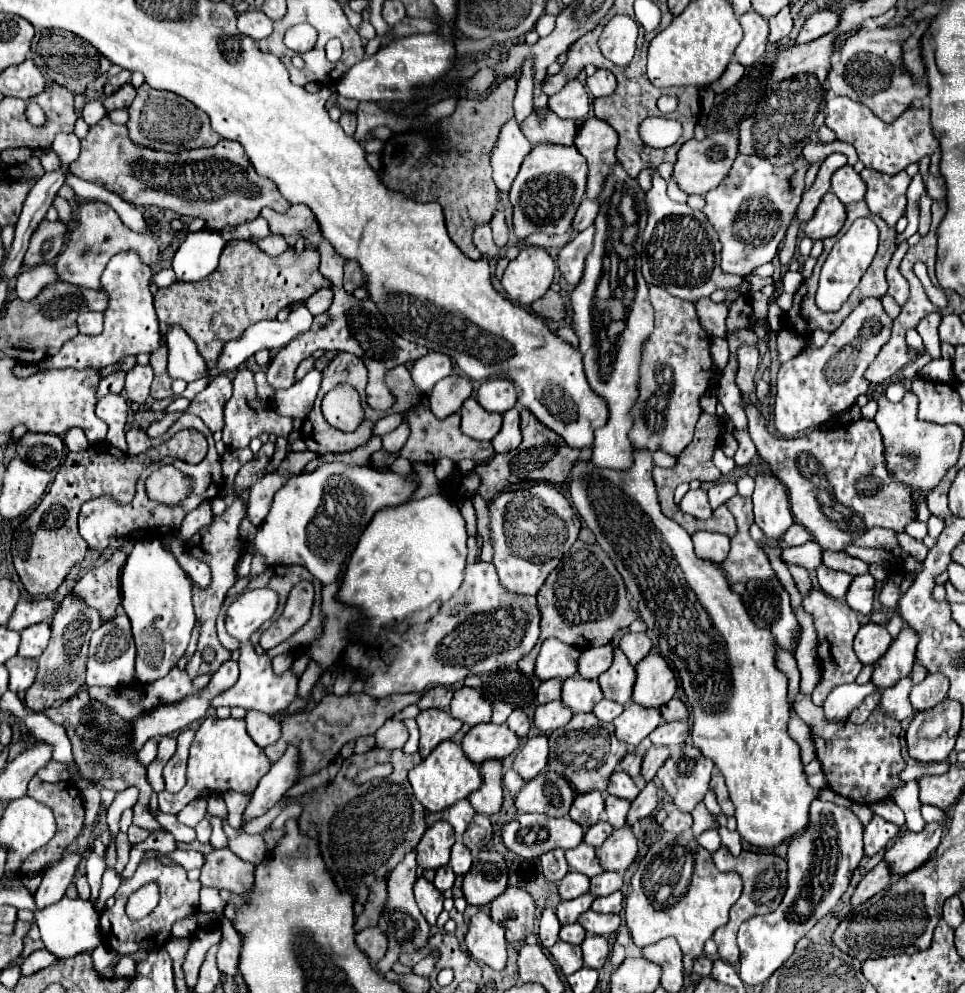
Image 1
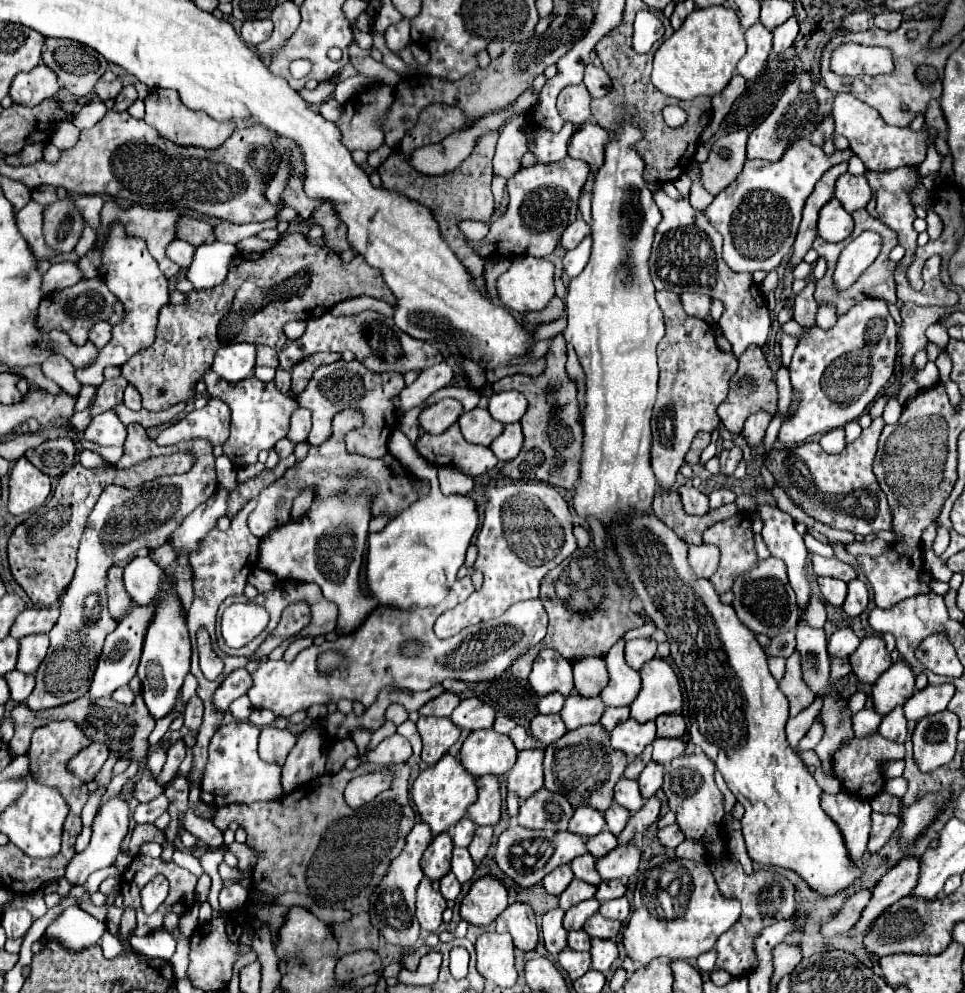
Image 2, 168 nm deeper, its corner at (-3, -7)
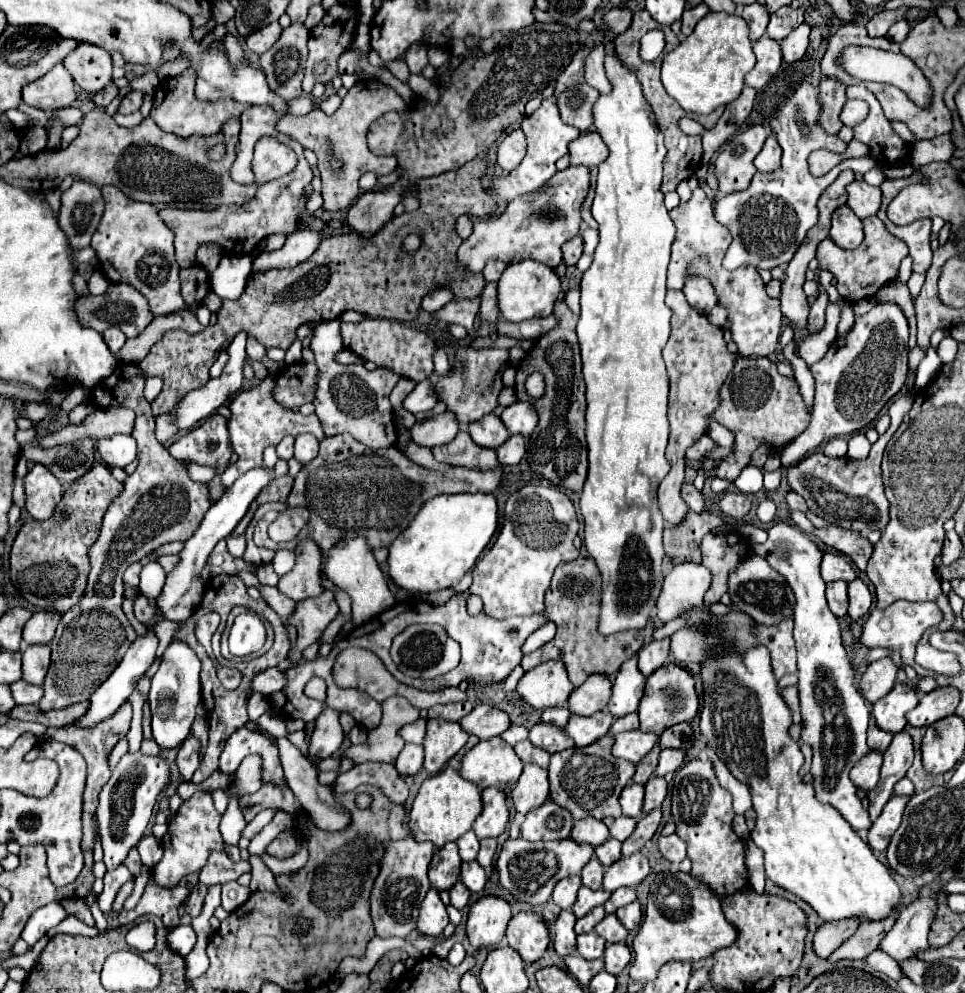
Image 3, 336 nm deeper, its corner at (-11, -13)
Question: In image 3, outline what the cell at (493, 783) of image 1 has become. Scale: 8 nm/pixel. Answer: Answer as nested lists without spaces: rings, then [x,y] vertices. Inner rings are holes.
[[[489,787],[483,791],[483,811],[477,817],[477,823],[473,823],[473,831],[479,839],[485,837],[499,837],[509,819],[509,807],[505,793],[497,787]]]

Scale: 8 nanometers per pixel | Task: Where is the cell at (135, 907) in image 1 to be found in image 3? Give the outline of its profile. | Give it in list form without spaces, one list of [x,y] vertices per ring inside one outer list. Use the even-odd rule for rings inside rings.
[[[197,791],[191,799],[187,799],[169,821],[169,835],[166,837],[167,841],[171,839],[168,843],[168,847],[171,849],[164,848],[161,861],[153,867],[155,883],[161,887],[167,887],[167,889],[173,889],[187,875],[199,873],[207,865],[211,851],[215,851],[215,849],[223,851],[223,837],[219,833],[219,821],[221,821],[221,815],[213,807],[211,793]]]

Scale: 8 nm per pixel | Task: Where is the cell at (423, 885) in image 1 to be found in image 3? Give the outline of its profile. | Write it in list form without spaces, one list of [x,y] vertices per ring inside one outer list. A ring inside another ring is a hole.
[[[429,889],[427,897],[423,899],[423,903],[419,907],[417,931],[421,935],[437,937],[437,935],[443,933],[443,929],[445,929],[447,923],[449,923],[449,917],[447,917],[443,901],[439,899],[439,891],[437,889]]]

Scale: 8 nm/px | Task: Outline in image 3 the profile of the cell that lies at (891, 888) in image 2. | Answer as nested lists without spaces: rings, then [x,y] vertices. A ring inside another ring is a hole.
[[[891,913],[887,919],[883,921],[863,921],[857,931],[841,945],[837,947],[829,957],[827,961],[835,963],[835,961],[841,961],[841,959],[865,959],[871,951],[877,949],[877,945],[881,943],[881,939],[887,935],[887,931],[893,927],[895,923],[895,917],[899,913]]]

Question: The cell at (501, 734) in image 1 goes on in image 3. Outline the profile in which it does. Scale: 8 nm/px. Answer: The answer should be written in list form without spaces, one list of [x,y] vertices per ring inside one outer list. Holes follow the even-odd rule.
[[[491,737],[479,741],[465,753],[459,773],[479,789],[495,785],[505,791],[517,783],[521,771],[523,763],[517,759],[513,747],[509,747],[501,737]]]

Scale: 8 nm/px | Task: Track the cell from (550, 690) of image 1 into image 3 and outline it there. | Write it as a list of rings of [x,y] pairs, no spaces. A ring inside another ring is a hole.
[[[551,707],[551,709],[543,711],[541,721],[551,723],[551,725],[557,725],[557,727],[563,729],[565,723],[569,721],[569,711],[567,711],[567,707]]]

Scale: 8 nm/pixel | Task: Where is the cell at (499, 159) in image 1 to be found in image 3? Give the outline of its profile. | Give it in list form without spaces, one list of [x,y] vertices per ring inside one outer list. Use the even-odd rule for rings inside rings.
[[[513,129],[497,147],[497,163],[505,171],[513,171],[523,161],[525,149],[527,149],[525,133],[521,129]]]

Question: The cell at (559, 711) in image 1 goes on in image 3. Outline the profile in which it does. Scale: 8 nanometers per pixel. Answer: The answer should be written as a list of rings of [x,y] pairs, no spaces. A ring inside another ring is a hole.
[[[537,723],[531,731],[529,731],[529,741],[539,747],[545,749],[549,753],[559,753],[565,751],[569,747],[573,747],[573,739],[569,739],[563,729],[555,727],[555,725],[547,725],[547,723]]]

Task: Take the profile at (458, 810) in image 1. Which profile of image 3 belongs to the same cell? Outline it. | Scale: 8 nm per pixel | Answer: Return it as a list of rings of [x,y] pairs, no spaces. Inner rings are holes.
[[[467,831],[467,833],[457,841],[457,847],[459,847],[459,855],[461,855],[463,861],[475,861],[477,851],[479,851],[479,839],[475,837],[473,831]]]

